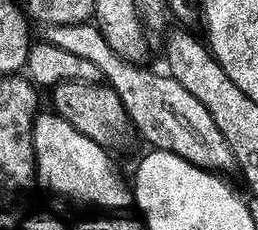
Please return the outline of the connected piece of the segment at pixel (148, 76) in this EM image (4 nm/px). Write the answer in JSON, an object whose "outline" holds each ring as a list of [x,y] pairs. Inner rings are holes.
{"outline":[[[95,23],[43,24],[37,29],[37,37],[43,43],[58,46],[59,49],[67,50],[76,57],[86,58],[94,66],[98,66],[101,77],[121,99],[135,133],[139,133],[150,144],[149,147],[174,152],[192,165],[208,171],[227,172],[226,170],[235,167],[229,144],[215,126],[206,106],[194,94],[183,89],[174,77],[162,72],[158,74],[144,68],[146,66],[123,60],[107,45]],[[176,119],[183,126],[176,127]]]}

